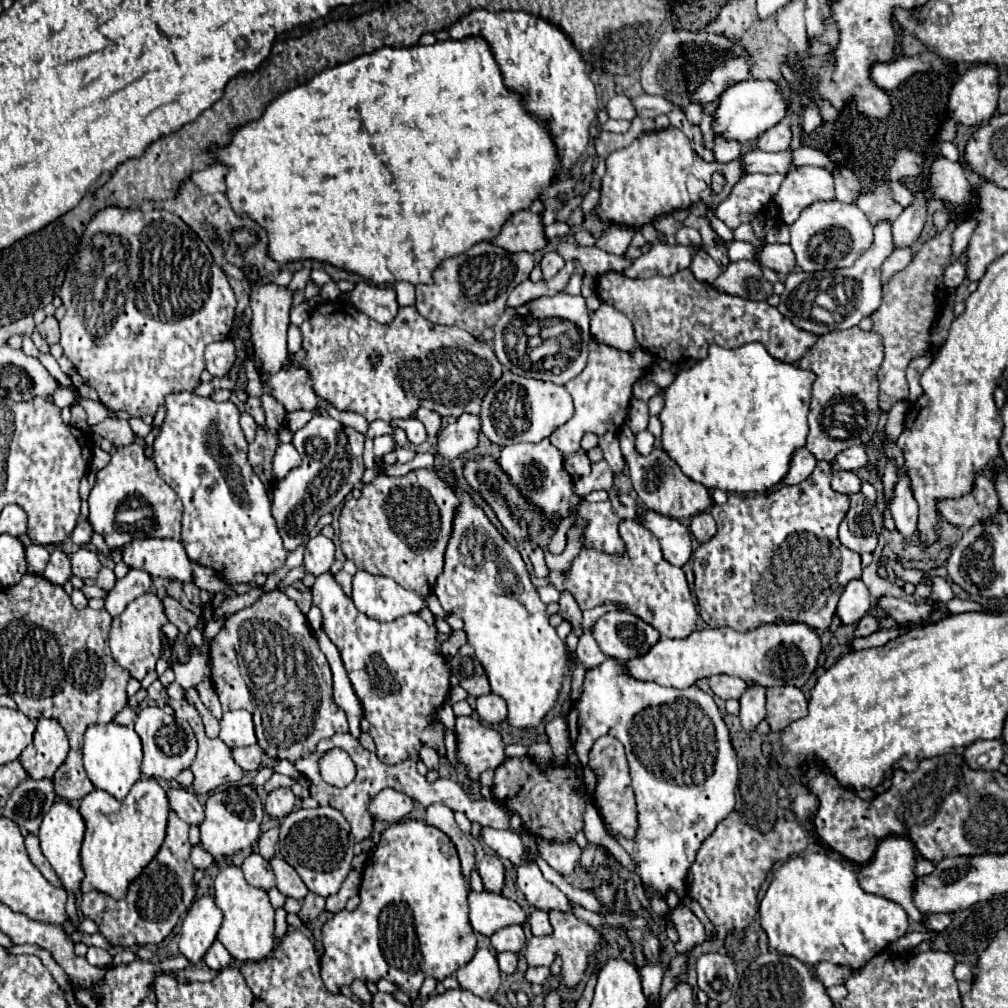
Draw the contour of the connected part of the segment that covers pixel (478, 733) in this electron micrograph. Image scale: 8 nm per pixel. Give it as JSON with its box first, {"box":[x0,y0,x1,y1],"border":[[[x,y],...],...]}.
{"box":[456,717,504,799],"border":[[[456,717],[456,731],[458,755],[468,765],[468,775],[472,779],[470,795],[472,799],[480,799],[480,795],[476,795],[478,775],[504,763],[502,737],[498,731],[486,725],[478,725],[474,717]]]}

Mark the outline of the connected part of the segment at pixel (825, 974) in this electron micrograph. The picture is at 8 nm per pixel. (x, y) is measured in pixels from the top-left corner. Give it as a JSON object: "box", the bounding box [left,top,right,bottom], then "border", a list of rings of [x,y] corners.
{"box":[810,963,854,987],"border":[[[818,963],[818,965],[812,965],[810,967],[814,971],[814,975],[818,977],[818,981],[824,985],[824,987],[830,987],[830,985],[842,985],[844,979],[848,975],[852,975],[854,971],[848,971],[846,967],[836,967],[834,963]]]}

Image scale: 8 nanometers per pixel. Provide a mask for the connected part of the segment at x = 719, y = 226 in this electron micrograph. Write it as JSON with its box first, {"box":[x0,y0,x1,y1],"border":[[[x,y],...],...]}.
{"box":[708,209,734,243],"border":[[[712,209],[708,211],[708,219],[710,219],[712,229],[720,235],[720,239],[722,239],[722,241],[726,241],[726,243],[732,243],[732,241],[734,241],[734,231],[732,231],[728,225],[724,225],[720,219],[716,219],[716,217],[714,217],[714,213],[712,213]]]}

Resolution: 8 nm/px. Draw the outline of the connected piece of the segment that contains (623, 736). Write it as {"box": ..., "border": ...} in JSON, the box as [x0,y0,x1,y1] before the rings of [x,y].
{"box":[568,657,738,899],"border":[[[608,657],[600,667],[586,673],[584,691],[578,703],[574,703],[568,713],[568,731],[584,771],[588,753],[598,737],[612,735],[626,747],[632,787],[638,803],[638,833],[636,837],[626,839],[622,835],[616,835],[608,825],[606,831],[628,851],[628,855],[636,863],[636,873],[640,875],[642,883],[662,893],[674,889],[682,899],[686,891],[684,887],[688,869],[694,863],[702,841],[712,835],[716,825],[726,819],[728,813],[732,813],[736,803],[738,757],[730,743],[728,727],[722,721],[720,709],[714,699],[696,685],[688,689],[672,689],[662,687],[654,681],[638,681],[626,671],[622,663]]]}

